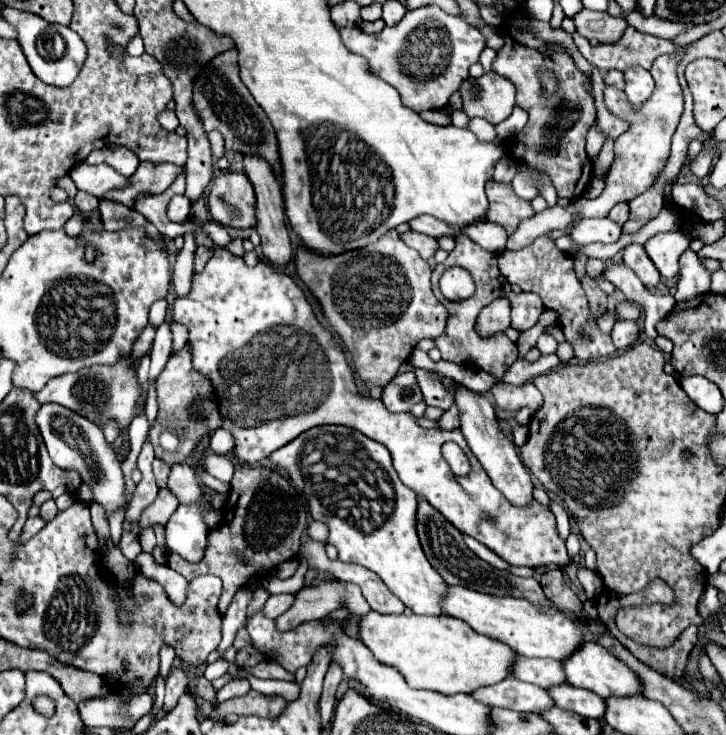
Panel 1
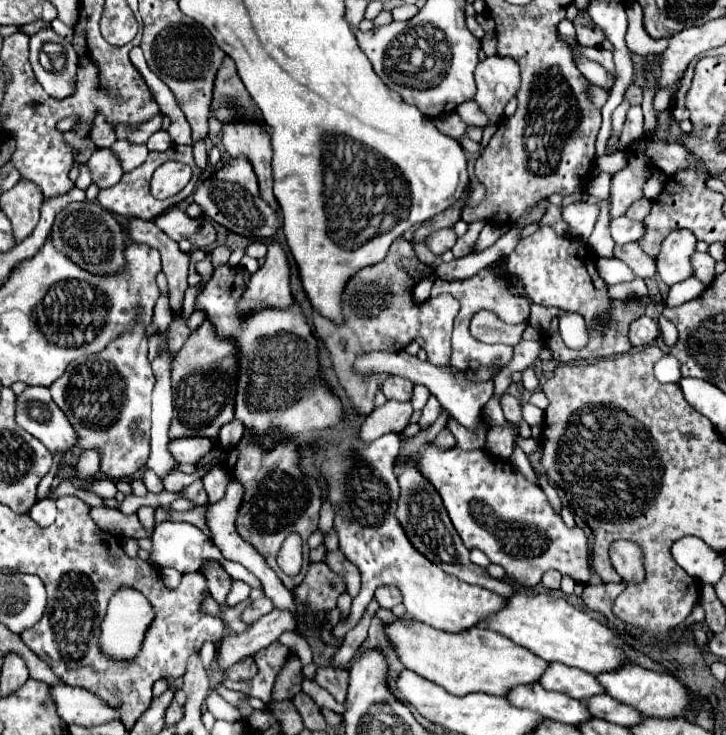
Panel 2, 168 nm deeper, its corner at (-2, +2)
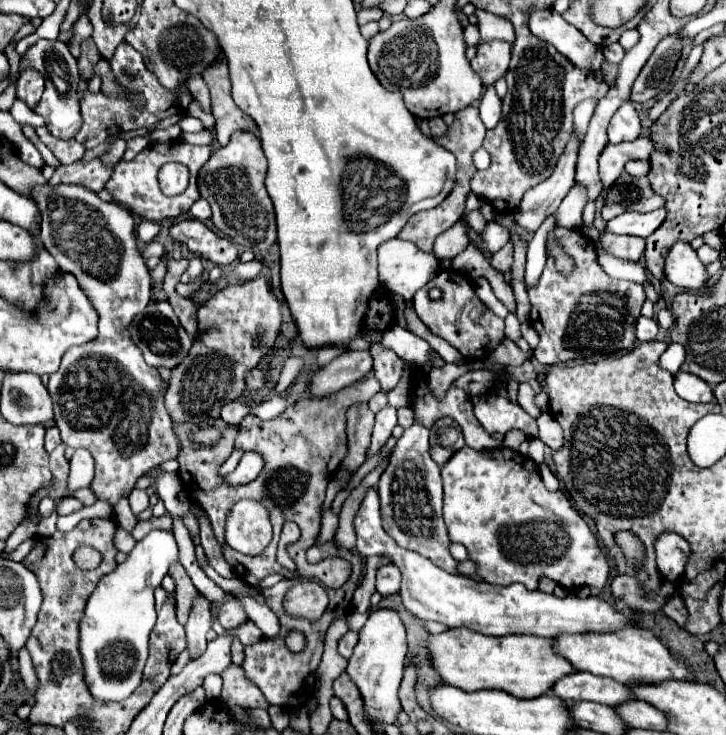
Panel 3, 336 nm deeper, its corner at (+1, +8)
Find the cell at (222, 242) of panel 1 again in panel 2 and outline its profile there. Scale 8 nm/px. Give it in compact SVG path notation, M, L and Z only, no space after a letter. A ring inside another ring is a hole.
M171 207L155 219L155 225L173 241L189 239L195 247L205 249L215 243L215 227L203 219L187 217L179 207Z

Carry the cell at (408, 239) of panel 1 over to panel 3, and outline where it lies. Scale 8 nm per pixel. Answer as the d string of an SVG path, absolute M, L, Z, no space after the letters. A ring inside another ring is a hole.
M458 221L454 223L450 229L446 229L434 243L434 255L438 259L444 259L444 257L456 257L466 245L470 243L466 231L464 231L464 225Z

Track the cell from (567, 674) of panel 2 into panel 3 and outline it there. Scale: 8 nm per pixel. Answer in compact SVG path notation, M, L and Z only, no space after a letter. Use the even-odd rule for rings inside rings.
M576 671L570 675L560 677L554 687L552 687L554 695L568 701L596 701L596 703L604 703L604 705L618 705L622 701L632 699L630 691L626 685L616 683L612 679L604 679L592 673L584 673L584 671Z

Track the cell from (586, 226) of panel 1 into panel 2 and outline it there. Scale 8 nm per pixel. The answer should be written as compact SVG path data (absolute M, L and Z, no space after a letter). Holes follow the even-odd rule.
M617 217L611 221L611 237L617 245L639 241L645 233L645 223L643 221L631 221L629 217Z

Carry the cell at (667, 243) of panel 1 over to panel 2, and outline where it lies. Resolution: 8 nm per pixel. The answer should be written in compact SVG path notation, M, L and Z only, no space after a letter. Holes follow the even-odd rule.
M687 229L673 231L661 245L657 273L665 285L675 285L693 275L691 255L695 253L695 235Z

